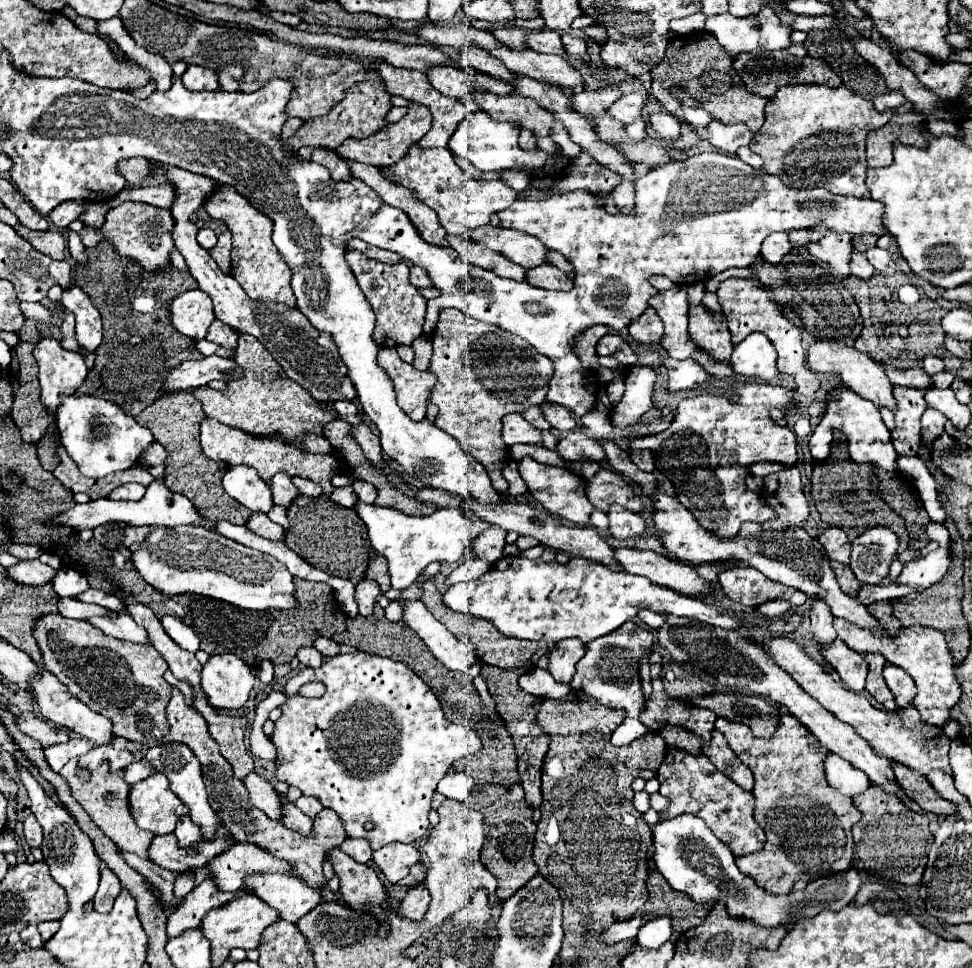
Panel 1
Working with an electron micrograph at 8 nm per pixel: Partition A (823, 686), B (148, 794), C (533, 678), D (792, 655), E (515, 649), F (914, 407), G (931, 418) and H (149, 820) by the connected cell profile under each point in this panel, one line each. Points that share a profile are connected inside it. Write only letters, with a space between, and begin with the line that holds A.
A D
B H
C
E
F
G

